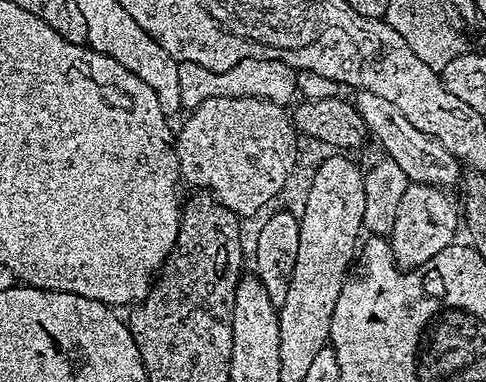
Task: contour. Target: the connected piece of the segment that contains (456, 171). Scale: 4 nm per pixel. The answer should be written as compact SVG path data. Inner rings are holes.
M358 91L356 96L357 109L363 122L369 127L370 137L381 143L381 148L385 151L382 153L393 160L399 166L399 170L403 170L410 182L450 186L449 184L456 185L460 181L463 175L462 165L450 154L447 146L443 146L443 142L435 142L435 138L423 134L423 130L411 126L411 122L407 122L407 118L403 118L399 109L387 102L387 98L379 98L375 94L363 91Z

